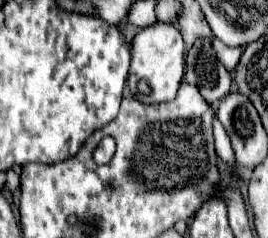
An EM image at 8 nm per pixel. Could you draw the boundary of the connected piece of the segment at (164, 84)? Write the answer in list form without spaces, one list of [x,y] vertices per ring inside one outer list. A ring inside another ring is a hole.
[[[153,24],[139,30],[131,40],[131,68],[129,68],[129,92],[143,104],[171,102],[181,86],[185,62],[183,62],[183,38],[171,24]]]

